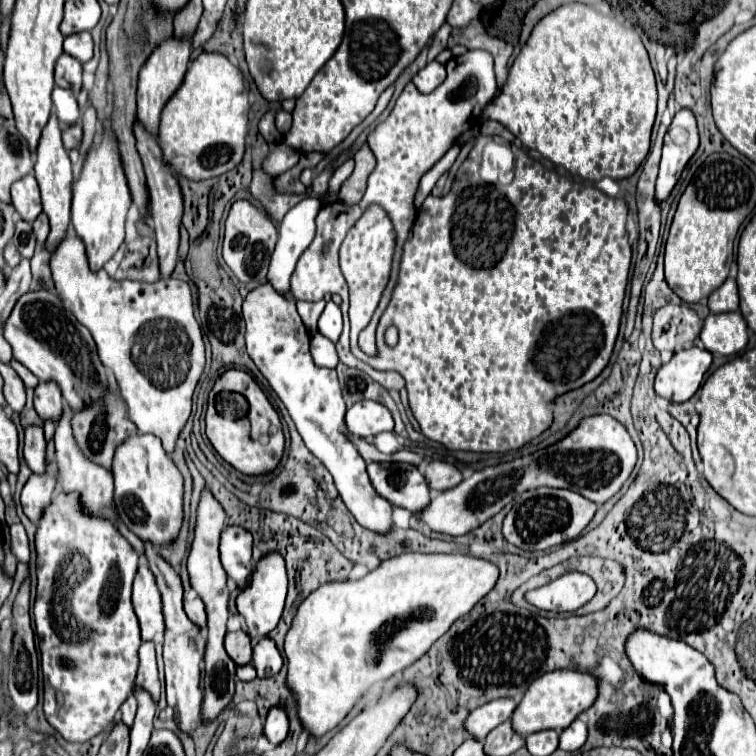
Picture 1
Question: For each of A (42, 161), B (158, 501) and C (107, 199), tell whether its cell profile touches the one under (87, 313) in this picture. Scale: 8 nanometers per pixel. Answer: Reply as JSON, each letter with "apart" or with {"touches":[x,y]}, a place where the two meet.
{"A":{"touches":[60,242]},"B":{"touches":[157,438]},"C":{"touches":[85,252]}}

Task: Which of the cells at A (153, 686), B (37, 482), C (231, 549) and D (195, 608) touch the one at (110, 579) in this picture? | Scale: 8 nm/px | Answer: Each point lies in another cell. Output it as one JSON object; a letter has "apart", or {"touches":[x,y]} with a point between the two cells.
{"A":{"touches":[138,664]},"B":{"touches":[46,508]},"C":"apart","D":"apart"}

